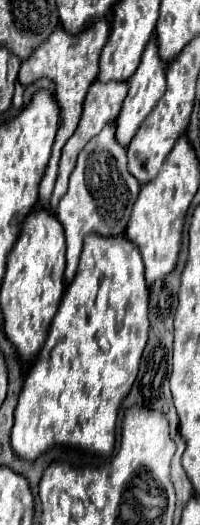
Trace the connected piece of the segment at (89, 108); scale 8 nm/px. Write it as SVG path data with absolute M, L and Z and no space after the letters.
M94 81L88 89L88 95L86 95L86 103L84 103L84 113L82 113L82 119L78 123L78 129L74 131L74 135L68 139L68 143L64 145L64 151L62 151L62 159L60 159L60 171L58 171L58 179L56 179L56 187L54 187L54 193L50 197L50 209L54 213L54 207L58 207L58 199L62 199L62 195L66 193L66 187L68 187L68 177L70 177L70 171L74 169L74 163L76 163L76 157L78 157L78 151L82 151L82 147L94 137L98 135L98 131L102 131L102 127L106 127L106 123L112 123L116 121L120 109L122 109L122 101L128 93L128 85L126 83L98 83Z

